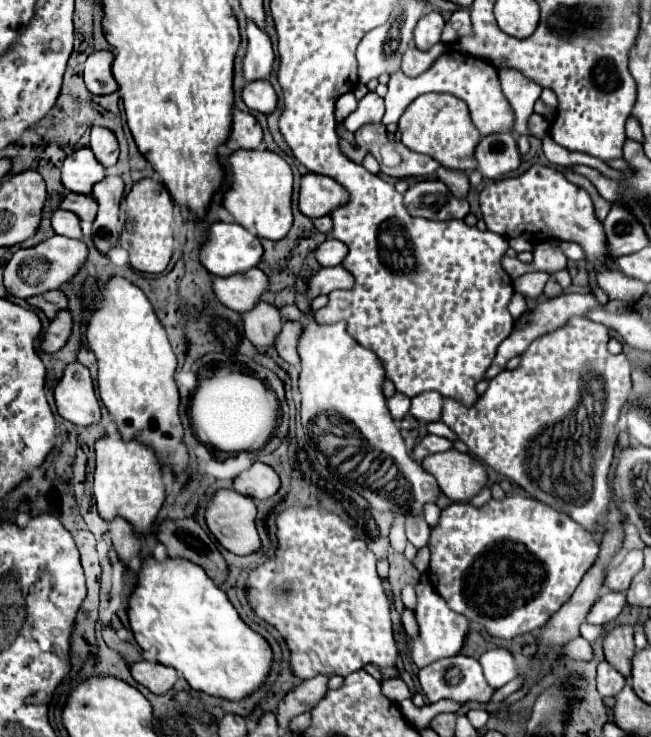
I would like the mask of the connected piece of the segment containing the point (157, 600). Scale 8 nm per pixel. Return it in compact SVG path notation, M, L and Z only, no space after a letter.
M143 557L137 573L137 585L129 597L127 615L139 647L143 651L153 649L161 665L177 669L191 687L207 691L207 695L219 695L221 699L243 699L251 695L269 673L273 657L269 643L241 621L227 595L205 575L203 569L199 569L199 565L187 559L167 557L157 561L155 557Z

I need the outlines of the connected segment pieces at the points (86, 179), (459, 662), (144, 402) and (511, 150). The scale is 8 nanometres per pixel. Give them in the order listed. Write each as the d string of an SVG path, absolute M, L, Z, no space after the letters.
M77 149L73 151L61 167L61 183L73 191L89 195L93 185L99 183L105 177L105 167L99 167L95 155L91 155L91 149Z
M457 655L457 657L447 657L447 659L433 661L431 665L419 669L417 679L419 679L423 695L427 697L429 703L437 703L441 699L451 699L451 701L457 701L461 705L469 703L469 701L489 703L491 697L493 697L493 693L495 693L495 689L483 677L481 663L477 659L465 657L465 655Z
M117 275L109 277L109 281L105 283L105 287L99 289L99 291L95 291L91 299L93 299L95 309L93 309L93 313L91 313L91 319L89 319L85 337L87 337L89 349L91 349L91 351L95 353L95 357L97 357L97 387L99 387L99 395L101 395L103 405L105 405L105 407L109 409L109 413L113 415L113 419L115 419L115 423L117 423L117 429L121 431L123 439L137 439L137 441L141 441L141 443L147 443L149 447L155 449L155 453L159 455L159 459L169 459L169 461L171 461L171 469L173 469L173 471L183 471L185 465L187 465L187 447L185 447L185 443L183 443L183 427L181 427L179 413L177 413L177 409L179 409L179 391L177 391L177 385L175 385L175 379L173 379L175 367L177 367L177 359L175 359L175 355L173 355L173 351L171 351L171 345L169 345L169 341L167 341L167 333L165 333L163 325L159 323L159 319L157 319L157 315L155 315L155 311L153 311L153 307L151 307L151 303L149 303L149 299L145 297L145 293L143 293L137 285L133 285L131 281L127 281L127 279L123 279L123 277L117 277Z
M509 131L481 137L475 149L475 159L479 163L477 169L485 179L497 179L505 173L511 173L521 163L515 137Z

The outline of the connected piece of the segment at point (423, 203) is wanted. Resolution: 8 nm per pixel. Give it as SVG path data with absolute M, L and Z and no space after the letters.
M429 179L411 185L405 193L405 207L413 217L449 221L463 219L469 213L469 203L457 199L443 181Z

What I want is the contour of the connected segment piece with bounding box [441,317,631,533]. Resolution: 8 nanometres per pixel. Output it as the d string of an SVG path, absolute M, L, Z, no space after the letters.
M571 317L563 327L537 337L529 349L521 355L521 363L515 371L501 371L495 379L489 381L487 391L483 393L483 397L479 397L471 407L455 401L455 399L445 399L443 401L443 411L441 411L441 421L469 447L469 453L475 455L477 459L481 459L483 463L487 463L491 469L495 469L497 473L505 475L507 479L511 479L513 483L517 483L519 487L523 487L531 497L535 497L541 503L547 503L551 507L555 507L557 511L567 513L569 517L573 517L585 531L595 533L601 525L605 525L607 513L609 513L609 503L611 503L611 491L609 491L609 471L611 471L611 461L613 461L613 451L617 445L617 435L619 435L619 411L623 407L623 403L629 399L631 393L631 363L627 361L627 357L621 355L611 355L607 351L607 343L609 343L609 329L601 323L593 323L589 319L581 319L581 317Z

